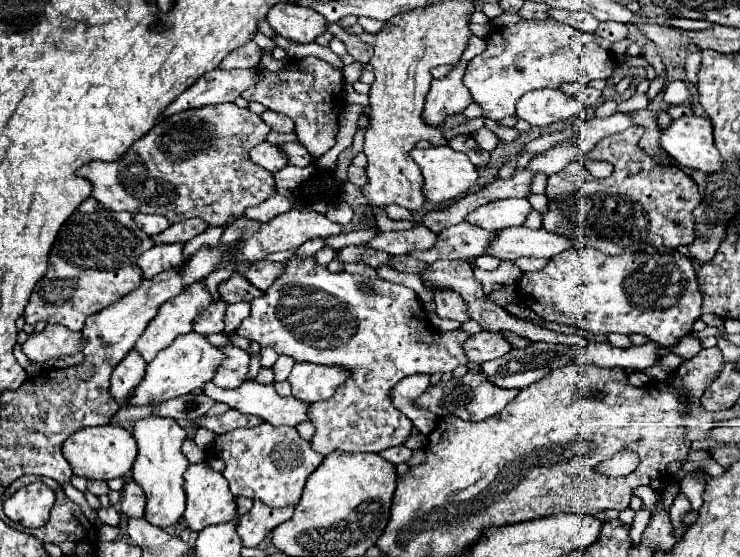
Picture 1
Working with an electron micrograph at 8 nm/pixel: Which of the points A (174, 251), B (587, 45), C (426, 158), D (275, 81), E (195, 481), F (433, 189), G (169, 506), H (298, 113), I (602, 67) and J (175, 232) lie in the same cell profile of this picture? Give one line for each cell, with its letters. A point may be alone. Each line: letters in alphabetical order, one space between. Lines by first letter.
A
B I
C F
D H
E
G
J

